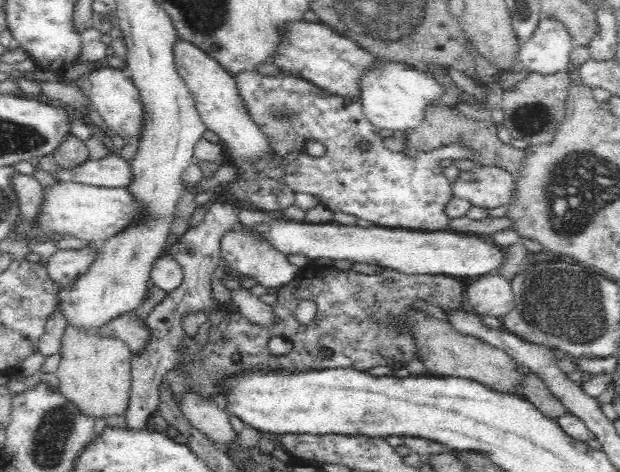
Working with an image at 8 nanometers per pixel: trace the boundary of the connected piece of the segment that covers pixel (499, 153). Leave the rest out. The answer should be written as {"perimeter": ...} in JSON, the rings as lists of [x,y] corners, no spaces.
{"perimeter":[[[431,107],[425,108],[425,118],[422,124],[413,131],[408,131],[408,141],[405,143],[407,151],[430,151],[442,146],[461,141],[474,150],[474,162],[482,166],[497,166],[509,171],[517,178],[525,162],[525,149],[506,144],[497,139],[496,124],[493,121],[471,120],[470,117],[461,113],[457,107]]]}

